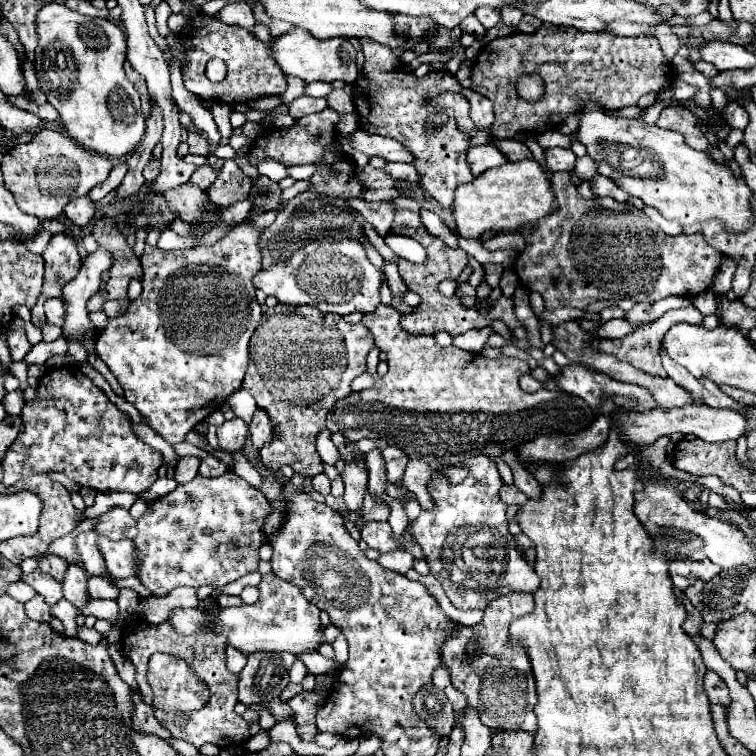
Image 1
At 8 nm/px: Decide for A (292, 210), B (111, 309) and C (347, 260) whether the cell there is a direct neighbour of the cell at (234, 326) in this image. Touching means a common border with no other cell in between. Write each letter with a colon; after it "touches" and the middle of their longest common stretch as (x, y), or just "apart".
A: touches (260, 250)
B: touches (124, 313)
C: touches (252, 279)

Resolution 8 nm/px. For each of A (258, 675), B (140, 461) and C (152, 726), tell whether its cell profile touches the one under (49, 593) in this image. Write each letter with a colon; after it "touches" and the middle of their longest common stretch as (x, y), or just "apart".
A: apart
B: apart
C: apart

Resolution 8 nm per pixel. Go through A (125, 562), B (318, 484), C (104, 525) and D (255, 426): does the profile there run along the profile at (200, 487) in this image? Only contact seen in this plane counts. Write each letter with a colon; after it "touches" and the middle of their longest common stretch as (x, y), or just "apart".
A: touches (135, 556)
B: apart
C: touches (135, 529)
D: apart

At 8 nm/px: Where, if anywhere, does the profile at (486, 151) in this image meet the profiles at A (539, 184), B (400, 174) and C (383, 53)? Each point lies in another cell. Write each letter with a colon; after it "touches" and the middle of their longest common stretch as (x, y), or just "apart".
A: touches (490, 168)
B: apart
C: touches (468, 161)

